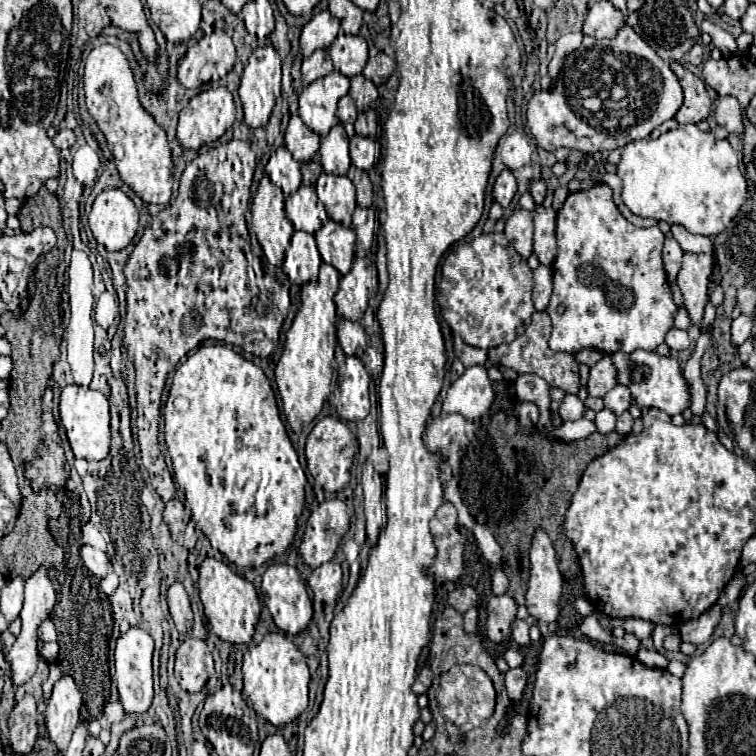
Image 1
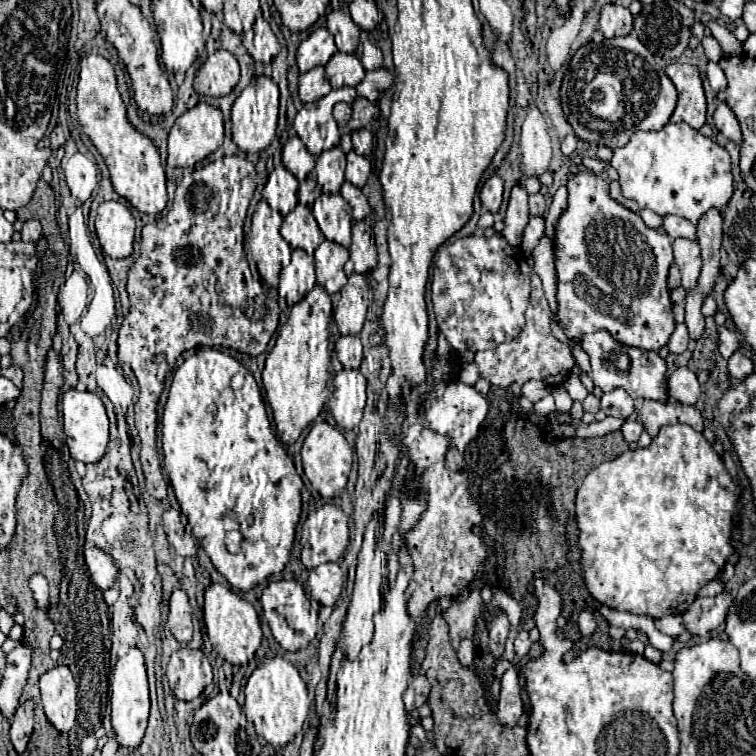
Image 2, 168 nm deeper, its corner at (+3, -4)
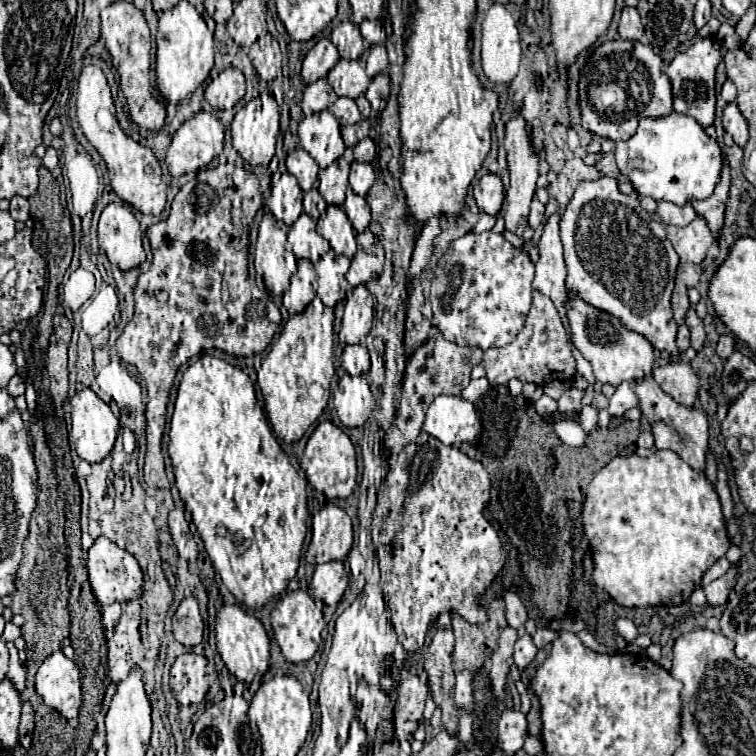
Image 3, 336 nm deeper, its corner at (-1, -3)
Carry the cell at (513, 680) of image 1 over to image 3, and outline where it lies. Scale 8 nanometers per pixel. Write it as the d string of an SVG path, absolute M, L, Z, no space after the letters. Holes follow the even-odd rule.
M507 708L499 720L501 748L507 754L515 754L517 750L523 748L525 738L527 738L527 718L519 710Z

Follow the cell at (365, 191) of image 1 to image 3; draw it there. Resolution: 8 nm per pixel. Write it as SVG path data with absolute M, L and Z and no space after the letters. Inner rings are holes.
M347 188L347 200L343 204L343 210L349 216L355 232L363 232L369 226L369 222L371 222L371 210L369 210L365 198L359 196L359 194L355 194L351 188Z

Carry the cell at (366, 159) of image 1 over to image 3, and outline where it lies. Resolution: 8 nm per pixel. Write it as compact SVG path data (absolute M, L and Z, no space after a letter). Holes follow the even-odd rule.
M353 162L351 164L351 174L349 174L349 186L353 188L355 194L367 194L369 188L375 182L375 172L371 164L367 162Z

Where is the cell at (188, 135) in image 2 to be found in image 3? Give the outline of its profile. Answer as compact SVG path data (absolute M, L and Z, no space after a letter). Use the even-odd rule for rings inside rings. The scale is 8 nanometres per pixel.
M209 112L187 120L173 136L167 150L167 168L173 178L197 172L223 152L223 124Z

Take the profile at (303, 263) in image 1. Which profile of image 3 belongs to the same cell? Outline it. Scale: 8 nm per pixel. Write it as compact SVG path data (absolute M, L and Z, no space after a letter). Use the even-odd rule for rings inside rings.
M297 260L297 274L291 278L289 292L283 296L283 306L289 314L299 314L315 298L313 282L317 280L315 264L309 260Z

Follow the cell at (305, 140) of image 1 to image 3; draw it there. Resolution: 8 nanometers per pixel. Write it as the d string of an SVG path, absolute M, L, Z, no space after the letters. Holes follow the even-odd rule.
M297 148L297 150L293 150L287 156L287 170L297 178L299 186L305 192L311 190L315 186L315 182L317 182L319 166L317 166L317 162L303 148Z

